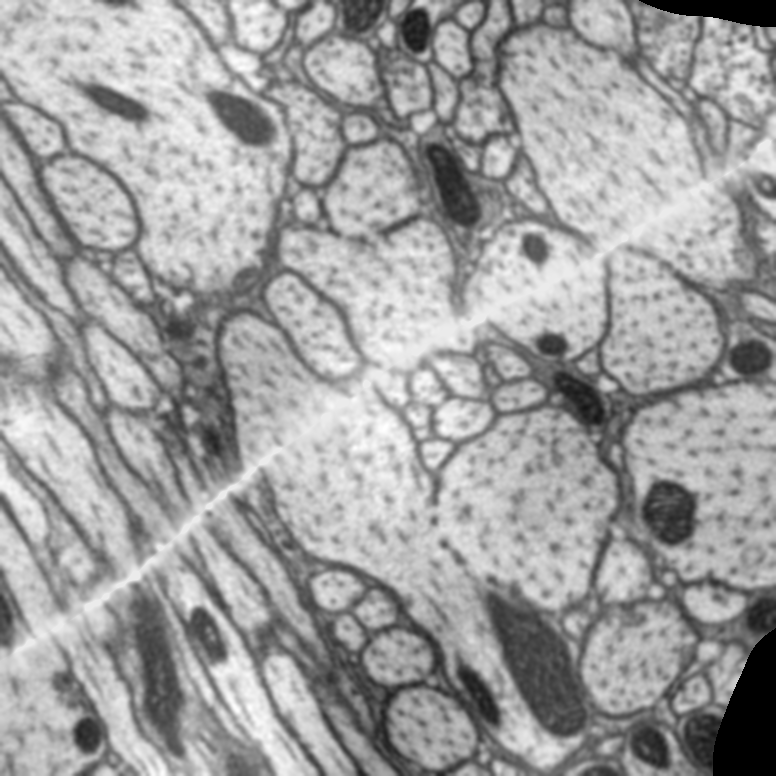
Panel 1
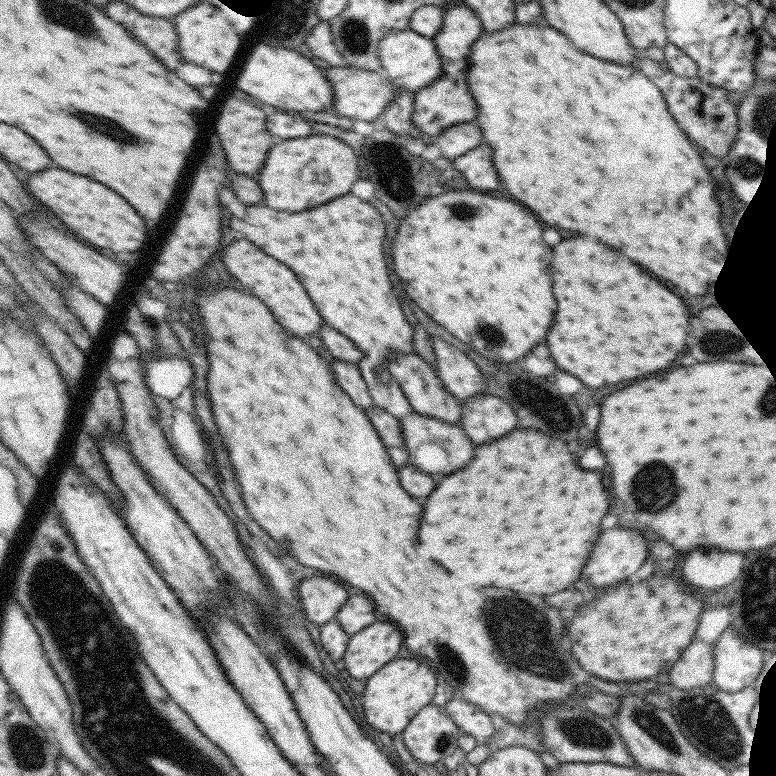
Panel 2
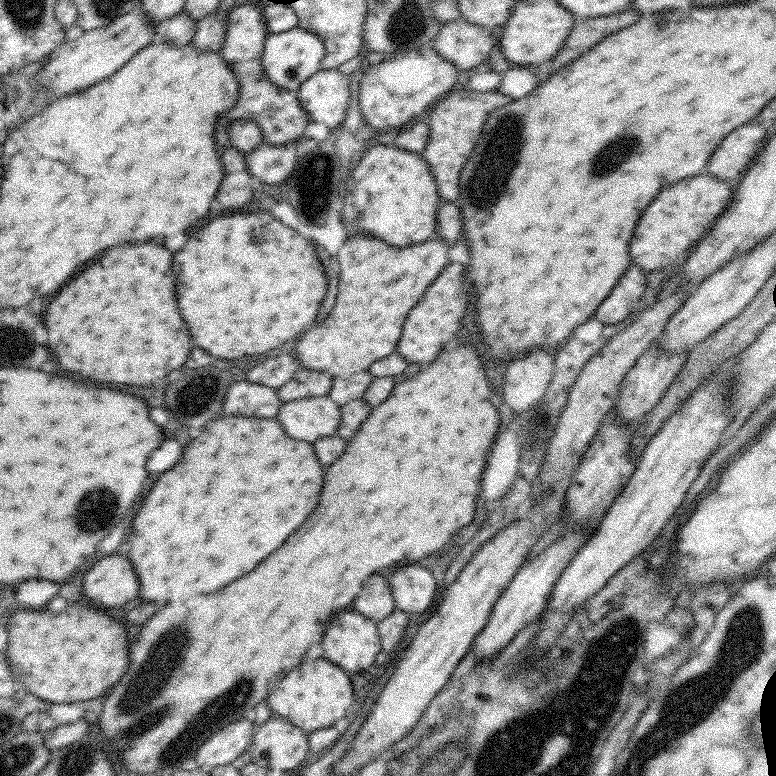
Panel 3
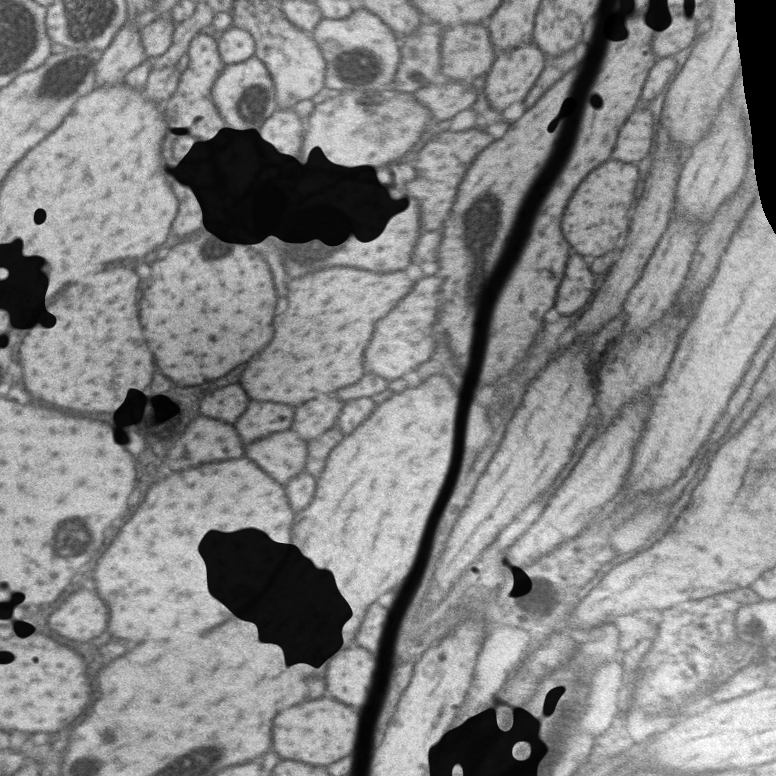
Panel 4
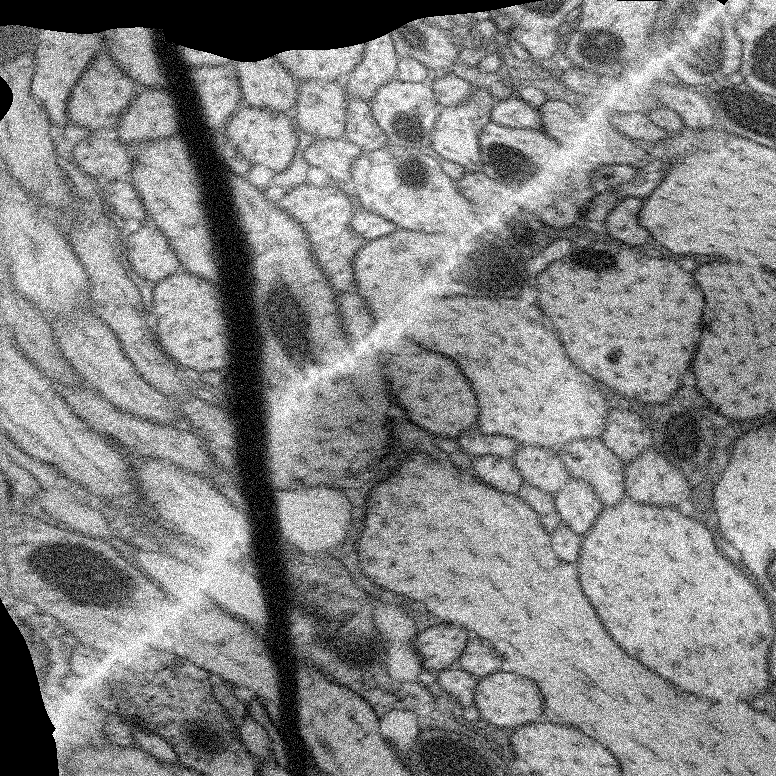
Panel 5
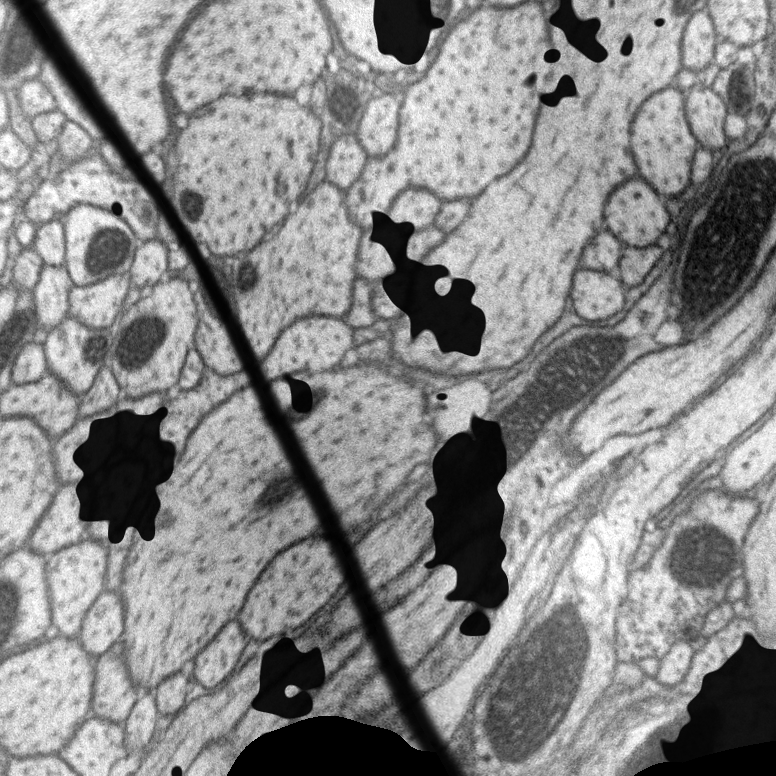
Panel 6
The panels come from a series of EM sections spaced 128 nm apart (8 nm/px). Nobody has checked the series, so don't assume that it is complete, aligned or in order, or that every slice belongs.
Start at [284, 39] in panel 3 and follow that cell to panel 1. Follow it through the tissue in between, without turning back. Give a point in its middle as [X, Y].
[453, 47]

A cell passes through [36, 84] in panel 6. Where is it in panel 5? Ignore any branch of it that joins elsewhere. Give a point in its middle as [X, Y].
[698, 113]

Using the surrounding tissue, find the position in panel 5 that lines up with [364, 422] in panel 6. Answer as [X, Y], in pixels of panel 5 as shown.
[320, 441]

